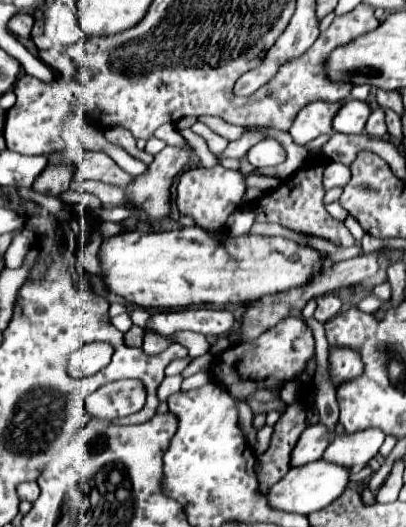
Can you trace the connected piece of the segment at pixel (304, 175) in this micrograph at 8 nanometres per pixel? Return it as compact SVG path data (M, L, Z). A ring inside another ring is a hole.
M308 158L306 164L300 170L296 170L290 178L282 180L278 188L264 192L260 198L248 202L248 210L252 210L256 214L256 222L276 222L284 228L302 232L306 236L318 236L318 238L330 240L330 242L346 246L346 248L354 246L356 240L352 238L352 234L348 232L344 222L334 220L322 204L322 196L324 196L322 172L324 172L326 164L328 164L328 160L324 160L324 158Z

